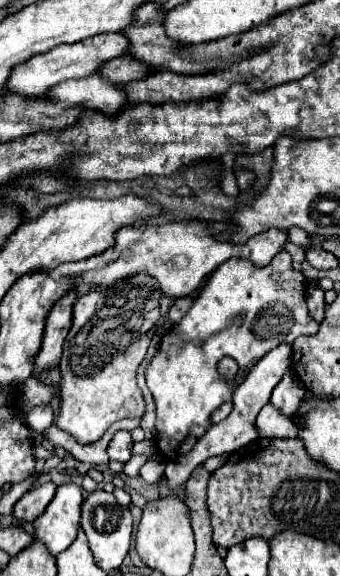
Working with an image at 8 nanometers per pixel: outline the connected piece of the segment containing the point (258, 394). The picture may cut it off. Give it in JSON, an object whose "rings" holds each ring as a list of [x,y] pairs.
{"rings":[[[283,345],[283,347],[277,347],[275,351],[267,353],[247,375],[247,379],[235,389],[233,393],[233,411],[229,413],[227,419],[223,419],[221,423],[217,425],[211,425],[211,429],[207,429],[207,433],[203,433],[195,447],[187,453],[187,455],[179,455],[177,459],[169,461],[167,463],[167,469],[165,469],[165,477],[169,481],[171,487],[177,487],[177,485],[183,485],[185,479],[193,473],[193,469],[197,465],[201,465],[207,457],[215,457],[215,455],[227,455],[231,451],[237,451],[239,447],[245,447],[247,443],[255,441],[259,437],[259,431],[255,427],[255,417],[257,413],[261,411],[261,407],[269,401],[271,397],[271,391],[275,389],[275,385],[281,381],[281,377],[285,375],[287,367],[291,365],[291,347],[289,345]]]}

